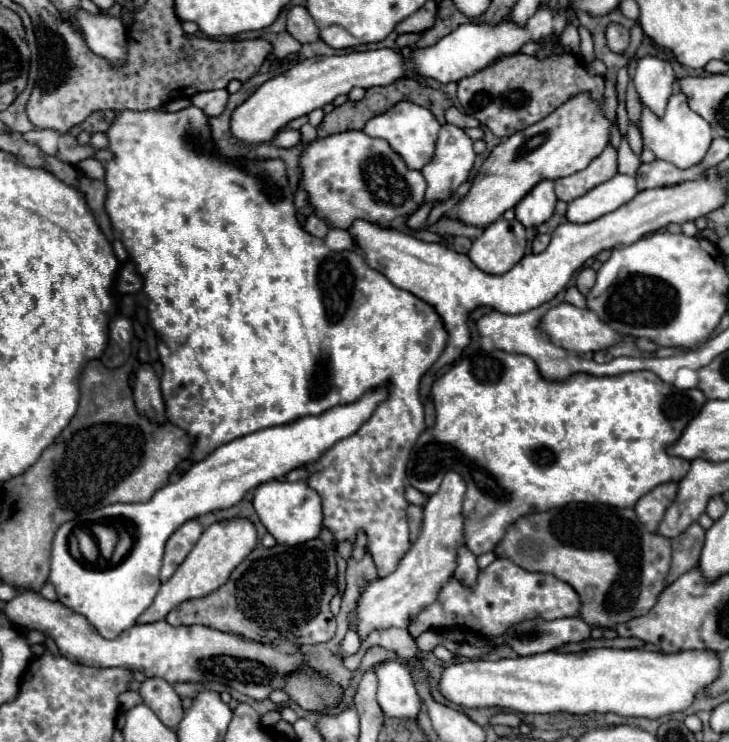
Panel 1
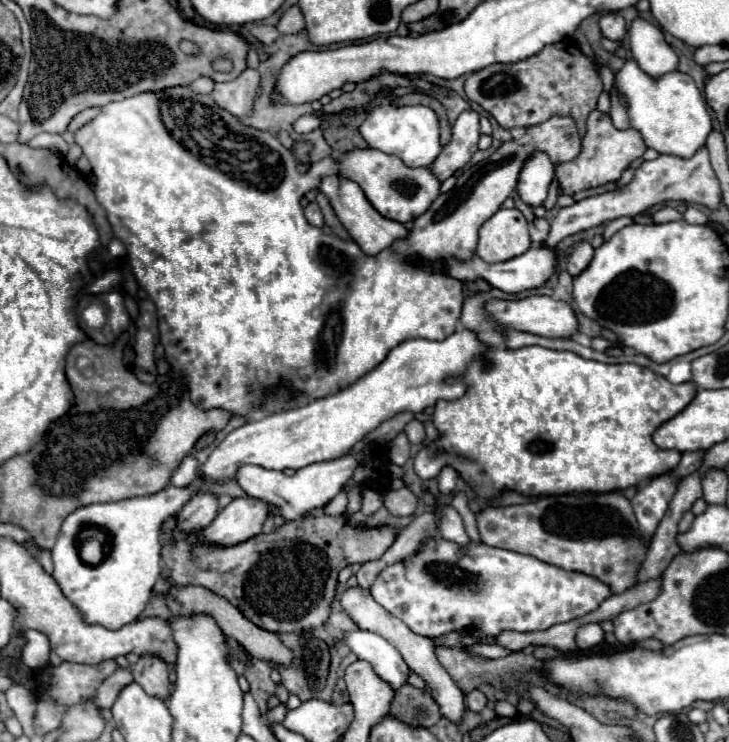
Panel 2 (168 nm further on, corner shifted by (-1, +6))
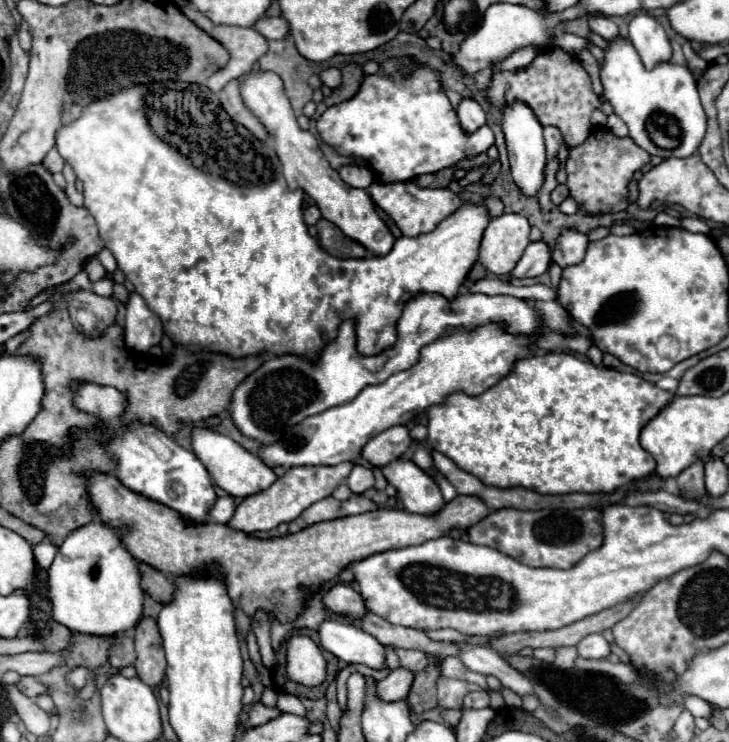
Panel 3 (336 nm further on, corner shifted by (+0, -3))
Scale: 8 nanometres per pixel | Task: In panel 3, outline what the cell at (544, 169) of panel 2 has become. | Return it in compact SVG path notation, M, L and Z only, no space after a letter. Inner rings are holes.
M512 101L502 111L502 131L508 145L510 169L516 185L526 195L536 195L544 183L544 165L546 165L546 147L542 137L542 125L534 111L524 101Z

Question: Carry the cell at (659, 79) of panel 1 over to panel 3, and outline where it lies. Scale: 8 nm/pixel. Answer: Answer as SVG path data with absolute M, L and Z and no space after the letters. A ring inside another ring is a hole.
M638 13L630 21L630 41L636 47L644 67L652 69L660 61L668 61L672 57L670 41L664 27L650 15Z

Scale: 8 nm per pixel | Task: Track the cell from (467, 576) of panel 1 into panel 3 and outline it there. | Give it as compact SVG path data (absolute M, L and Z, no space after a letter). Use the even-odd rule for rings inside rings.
M400 457L384 465L382 473L386 481L396 487L404 509L408 509L410 513L430 515L444 507L444 499L436 481L426 475L426 471L422 471L414 461Z

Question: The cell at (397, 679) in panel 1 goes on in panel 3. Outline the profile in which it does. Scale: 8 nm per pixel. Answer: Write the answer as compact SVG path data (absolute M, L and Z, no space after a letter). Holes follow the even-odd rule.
M326 619L318 627L318 635L320 645L346 663L364 663L372 669L386 667L384 645L350 623Z

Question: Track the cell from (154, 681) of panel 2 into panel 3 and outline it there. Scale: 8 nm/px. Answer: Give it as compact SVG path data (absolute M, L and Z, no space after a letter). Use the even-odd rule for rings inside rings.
M142 617L136 625L136 669L138 677L148 683L150 687L162 683L164 679L164 647L162 647L162 637L156 625L156 619L152 617Z

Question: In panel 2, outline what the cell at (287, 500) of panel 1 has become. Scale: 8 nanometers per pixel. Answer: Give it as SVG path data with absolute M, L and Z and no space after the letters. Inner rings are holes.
M357 452L353 456L341 456L337 460L309 464L309 466L297 470L293 476L287 476L277 470L265 470L261 466L243 466L237 472L237 482L247 492L247 496L259 498L265 504L269 504L273 514L283 516L287 522L303 520L309 514L321 514L325 504L329 504L341 492L343 484L351 478L361 456L363 456L363 452Z

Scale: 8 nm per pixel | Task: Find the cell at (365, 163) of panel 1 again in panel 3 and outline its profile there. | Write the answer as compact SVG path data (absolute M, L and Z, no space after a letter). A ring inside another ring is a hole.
M414 181L392 183L392 185L374 183L374 185L370 185L368 193L376 201L376 205L382 207L394 219L394 223L400 227L400 231L408 237L418 237L418 235L434 231L440 221L444 221L446 217L456 213L462 205L462 199L454 191L450 191L450 189L420 189L420 187L416 187Z

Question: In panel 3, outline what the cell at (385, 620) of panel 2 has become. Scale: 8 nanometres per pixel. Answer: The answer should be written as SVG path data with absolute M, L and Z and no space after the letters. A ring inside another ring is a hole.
M336 583L334 587L330 587L324 593L322 601L328 609L344 611L344 615L356 615L356 611L366 611L360 593L344 583Z

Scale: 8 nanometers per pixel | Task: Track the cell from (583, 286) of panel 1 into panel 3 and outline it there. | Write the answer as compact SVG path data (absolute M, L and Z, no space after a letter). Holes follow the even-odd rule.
M566 229L556 239L556 245L552 249L552 261L558 263L560 267L576 265L584 259L586 247L588 247L588 237L584 233Z

